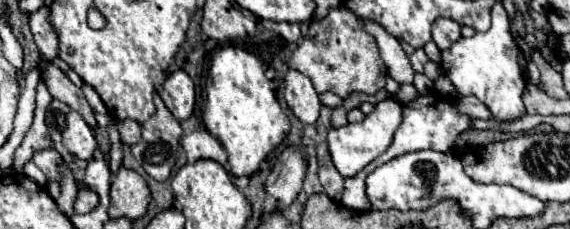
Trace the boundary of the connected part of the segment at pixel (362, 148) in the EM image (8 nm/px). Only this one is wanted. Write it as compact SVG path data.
M388 96L384 102L376 104L374 110L362 122L346 124L342 128L332 128L328 132L328 146L330 146L332 162L334 162L336 170L340 172L340 176L352 178L366 164L370 164L374 158L378 158L380 152L384 152L392 144L394 132L398 130L400 122L402 122L402 104L396 102L392 96Z

